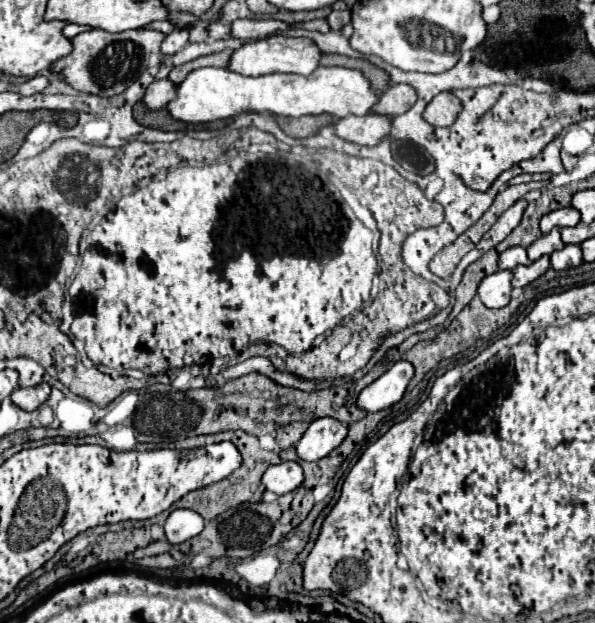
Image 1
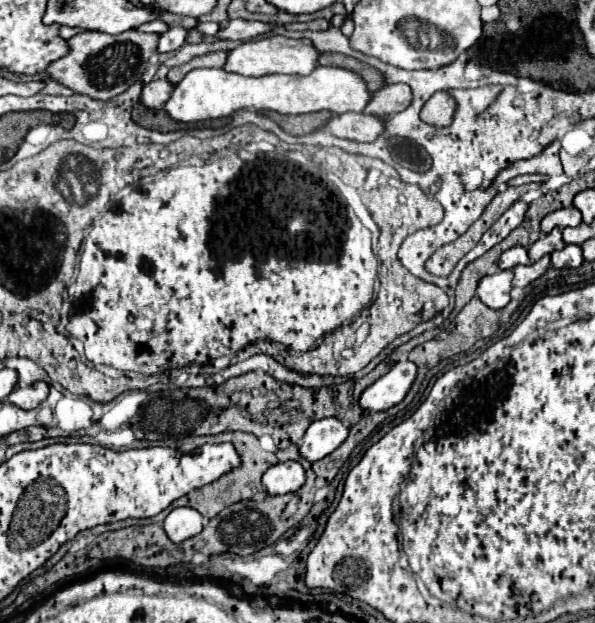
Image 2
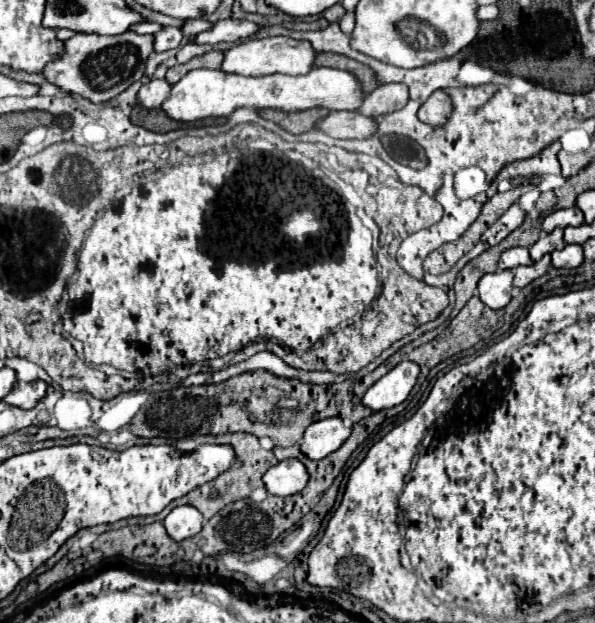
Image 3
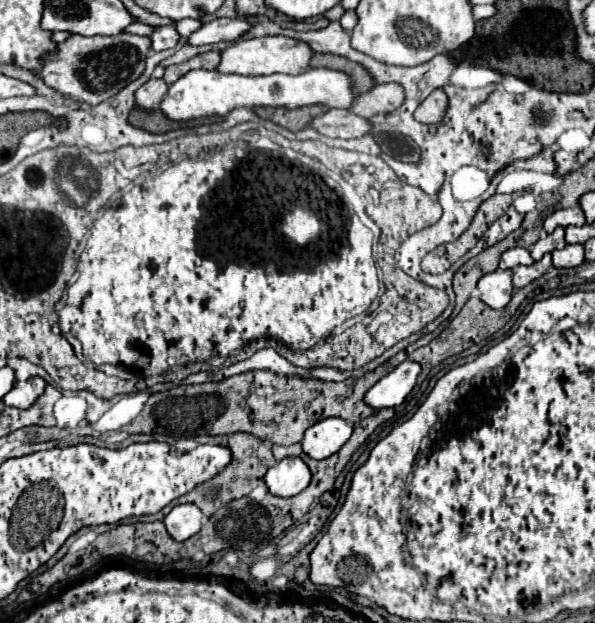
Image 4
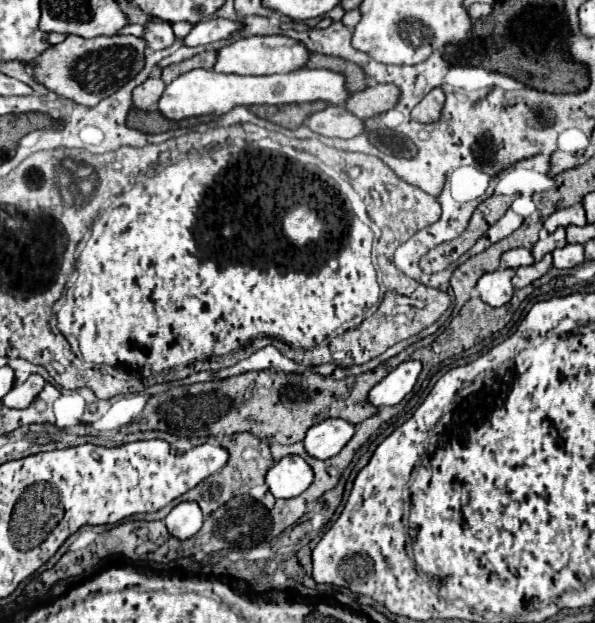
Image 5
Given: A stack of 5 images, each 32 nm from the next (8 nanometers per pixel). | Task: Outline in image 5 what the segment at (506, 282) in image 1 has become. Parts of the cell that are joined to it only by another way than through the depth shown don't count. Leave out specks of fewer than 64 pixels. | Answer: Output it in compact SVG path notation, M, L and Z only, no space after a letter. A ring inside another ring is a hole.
M502 268L490 274L484 274L476 284L480 298L494 308L506 306L514 294L512 276L514 276L514 270L502 270Z

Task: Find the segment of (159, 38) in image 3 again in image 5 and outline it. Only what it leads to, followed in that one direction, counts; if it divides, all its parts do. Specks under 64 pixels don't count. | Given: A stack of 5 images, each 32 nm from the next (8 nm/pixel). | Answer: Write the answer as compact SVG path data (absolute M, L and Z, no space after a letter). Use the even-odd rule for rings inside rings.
M148 22L146 24L146 32L144 32L144 40L148 42L150 50L164 50L170 48L176 42L172 24L168 22Z

